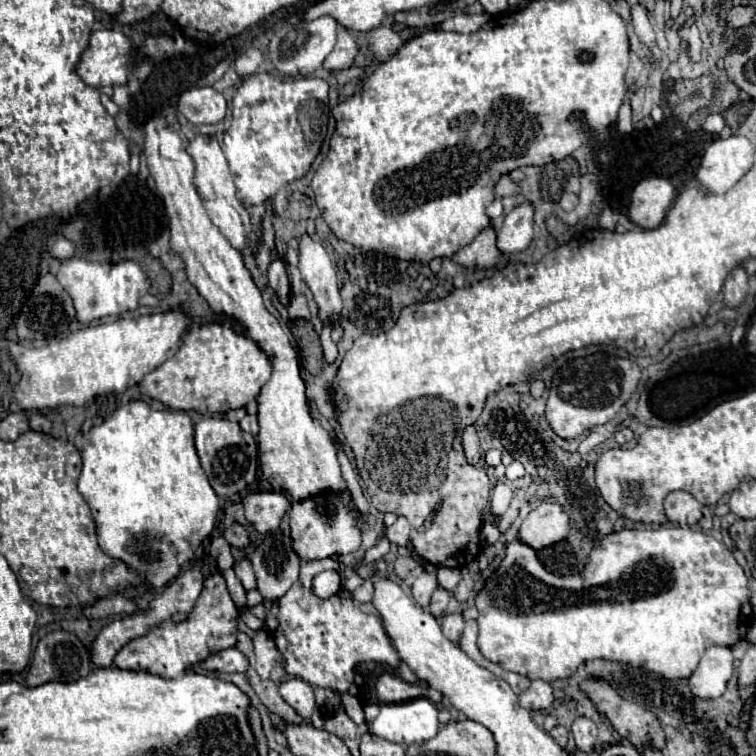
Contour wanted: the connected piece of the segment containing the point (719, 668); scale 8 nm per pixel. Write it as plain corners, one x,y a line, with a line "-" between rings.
710,647
704,657
700,659
696,671
690,677
690,689
696,697
706,697
706,699
716,699
726,691
726,683
734,673
734,657
728,647

